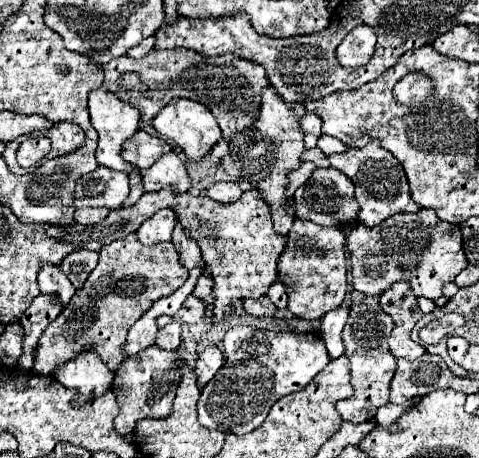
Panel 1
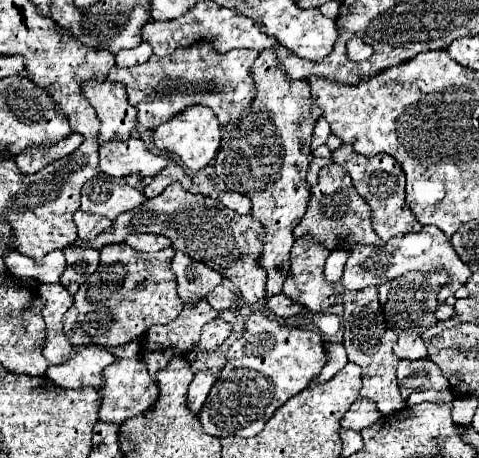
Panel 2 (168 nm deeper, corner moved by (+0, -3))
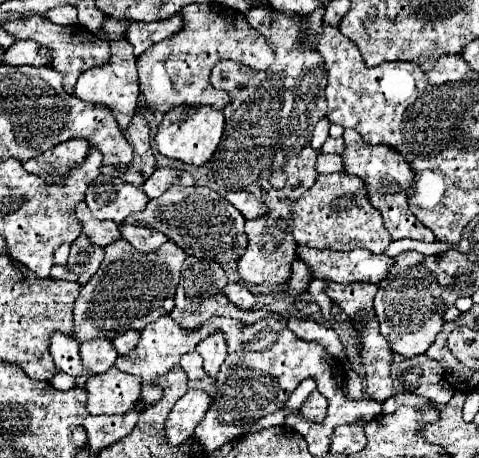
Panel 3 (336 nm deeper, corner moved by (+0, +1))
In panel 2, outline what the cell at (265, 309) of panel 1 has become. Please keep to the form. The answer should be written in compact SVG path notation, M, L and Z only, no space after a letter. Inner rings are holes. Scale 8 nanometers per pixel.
M277 294L277 296L271 296L267 300L267 308L269 308L269 312L273 312L279 318L289 318L289 316L299 314L303 310L303 304L297 304L293 300L289 300L287 296Z

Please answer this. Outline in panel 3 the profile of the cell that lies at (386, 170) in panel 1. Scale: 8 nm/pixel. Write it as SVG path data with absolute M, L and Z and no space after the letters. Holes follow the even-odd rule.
M345 130L343 140L345 140L345 150L341 154L343 170L363 178L365 188L367 188L367 198L369 198L371 206L375 206L381 212L383 224L385 224L387 232L391 234L391 240L413 238L413 240L421 240L421 242L433 242L435 234L427 226L419 224L407 208L407 188L413 182L411 166L405 164L405 160L389 146L381 146L381 144L367 146L363 142L363 138L359 136L359 132L355 132L355 130Z

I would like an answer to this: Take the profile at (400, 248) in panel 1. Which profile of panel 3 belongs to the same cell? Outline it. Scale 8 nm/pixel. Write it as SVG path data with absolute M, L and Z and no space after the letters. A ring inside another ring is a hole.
M299 246L297 256L311 266L315 278L325 278L339 284L351 282L373 282L379 284L389 268L395 264L395 258L387 254L373 254L367 250L349 250L349 252L335 252L335 250L313 250Z

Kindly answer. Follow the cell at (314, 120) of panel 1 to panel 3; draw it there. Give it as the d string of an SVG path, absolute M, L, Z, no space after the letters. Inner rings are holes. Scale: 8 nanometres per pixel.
M323 118L313 130L313 150L321 150L323 142L329 138L329 120Z

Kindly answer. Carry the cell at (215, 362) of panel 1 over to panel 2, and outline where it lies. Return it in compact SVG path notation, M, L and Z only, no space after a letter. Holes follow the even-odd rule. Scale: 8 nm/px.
M197 372L193 382L189 384L189 394L187 394L187 408L193 412L193 414L199 414L205 400L207 400L207 394L211 390L215 382L215 376L213 374L207 374L207 372Z

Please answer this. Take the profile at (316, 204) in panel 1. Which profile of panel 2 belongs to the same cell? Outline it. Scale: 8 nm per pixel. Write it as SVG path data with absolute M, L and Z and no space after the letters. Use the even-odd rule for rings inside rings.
M329 164L321 168L319 182L311 188L311 200L303 220L297 224L293 232L295 240L301 236L313 238L325 248L333 250L351 250L355 244L363 246L383 246L385 242L375 234L371 226L371 208L369 204L355 192L353 180L349 172L339 164Z

